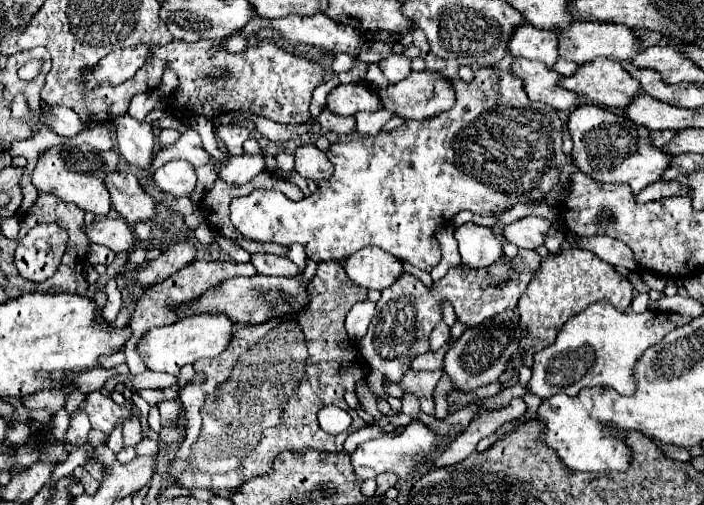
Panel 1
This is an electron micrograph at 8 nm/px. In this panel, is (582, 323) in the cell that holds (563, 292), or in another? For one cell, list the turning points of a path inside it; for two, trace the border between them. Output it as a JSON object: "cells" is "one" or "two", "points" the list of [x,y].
{"cells":"two","points":[[558,336],[566,321],[569,321],[574,315],[578,315],[578,313],[587,309],[590,305],[601,301]]}

